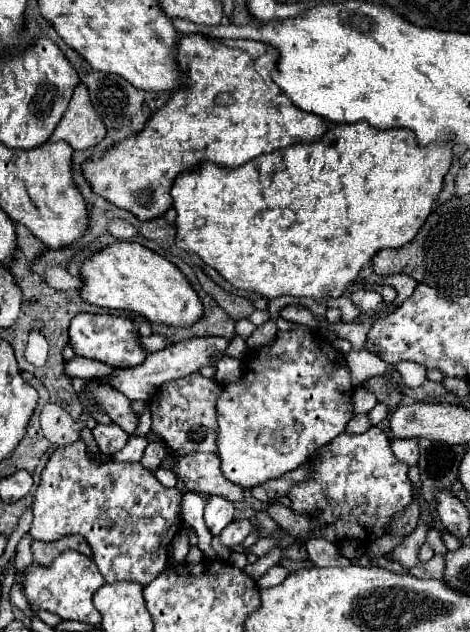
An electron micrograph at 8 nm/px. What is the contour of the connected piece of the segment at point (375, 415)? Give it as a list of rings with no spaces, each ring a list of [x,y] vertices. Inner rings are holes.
[[[378,403],[369,413],[368,418],[372,426],[377,426],[388,415],[389,408],[385,404]]]

